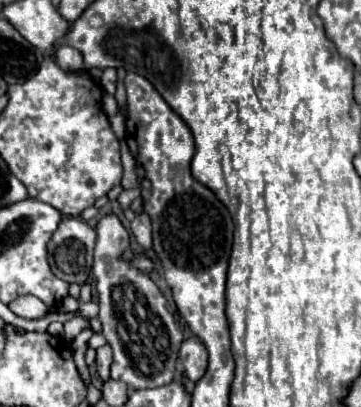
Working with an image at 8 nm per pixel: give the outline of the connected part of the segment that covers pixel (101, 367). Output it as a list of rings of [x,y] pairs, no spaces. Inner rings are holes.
[[[102,345],[96,349],[96,365],[98,365],[98,375],[108,381],[110,379],[110,365],[112,365],[112,349],[108,345]]]

